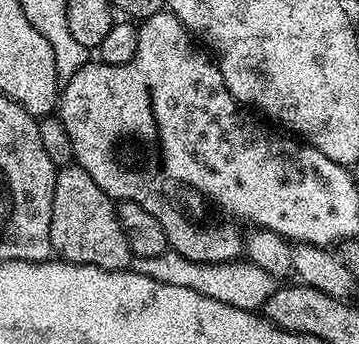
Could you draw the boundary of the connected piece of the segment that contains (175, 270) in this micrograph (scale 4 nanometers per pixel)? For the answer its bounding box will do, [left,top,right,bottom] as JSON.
[136,249,276,312]

